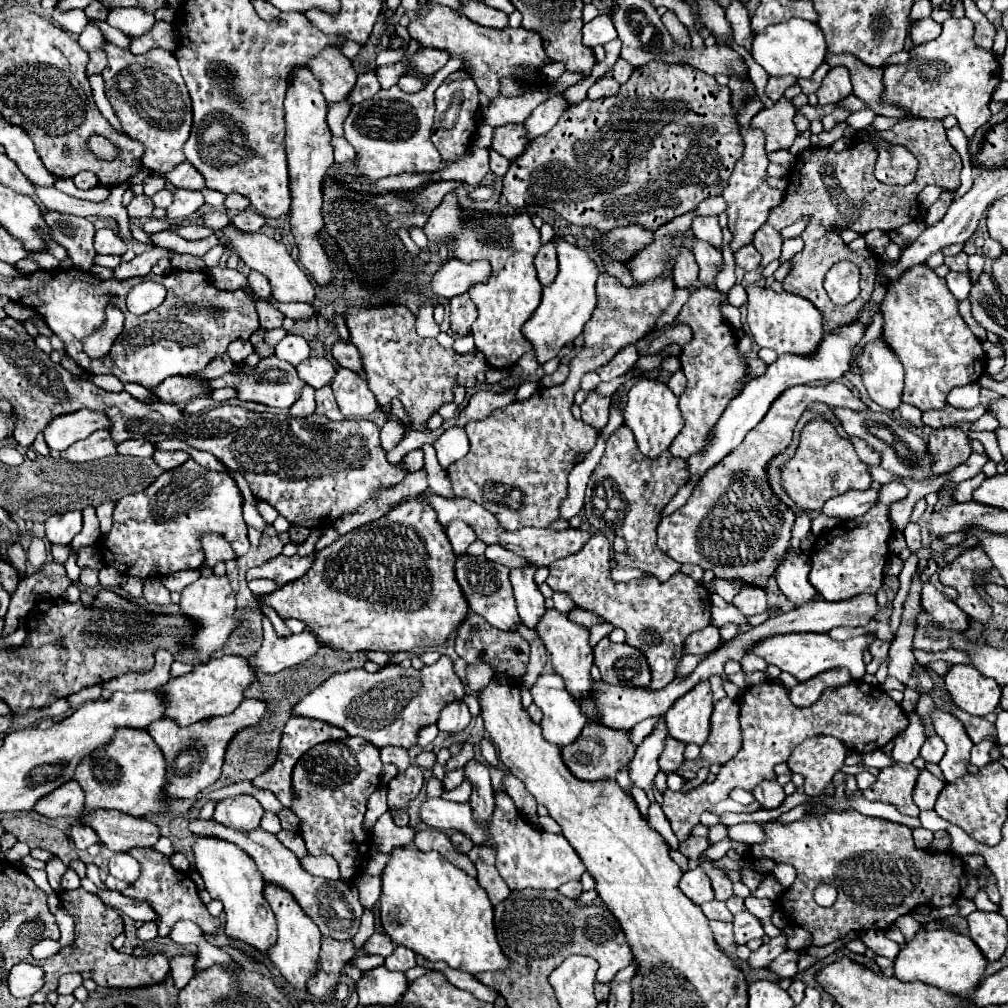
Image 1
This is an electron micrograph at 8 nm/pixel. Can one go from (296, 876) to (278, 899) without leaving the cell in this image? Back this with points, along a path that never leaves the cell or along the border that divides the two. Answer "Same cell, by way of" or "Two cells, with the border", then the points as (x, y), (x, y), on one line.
Two cells, with the border (266, 885), (279, 886), (280, 889), (286, 890), (291, 894), (299, 903), (299, 906), (301, 906), (303, 912), (319, 927), (322, 936)

